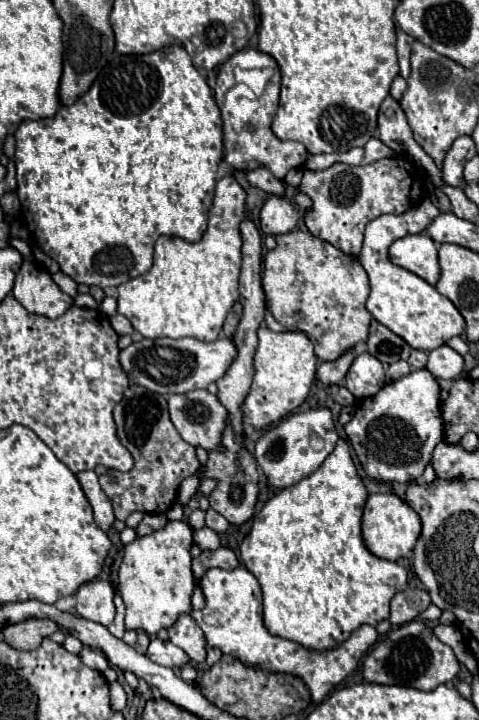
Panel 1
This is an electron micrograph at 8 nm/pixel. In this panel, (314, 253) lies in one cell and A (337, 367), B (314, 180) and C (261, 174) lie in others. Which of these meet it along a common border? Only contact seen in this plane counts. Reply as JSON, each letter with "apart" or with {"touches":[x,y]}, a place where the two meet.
{"A":{"touches":[336,358]},"B":{"touches":[328,243]},"C":"apart"}

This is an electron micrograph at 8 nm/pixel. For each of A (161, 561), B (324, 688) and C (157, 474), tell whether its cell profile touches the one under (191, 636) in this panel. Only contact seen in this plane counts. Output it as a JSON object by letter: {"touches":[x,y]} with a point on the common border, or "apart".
{"A":{"touches":[177,617]},"B":{"touches":[200,629]},"C":"apart"}

